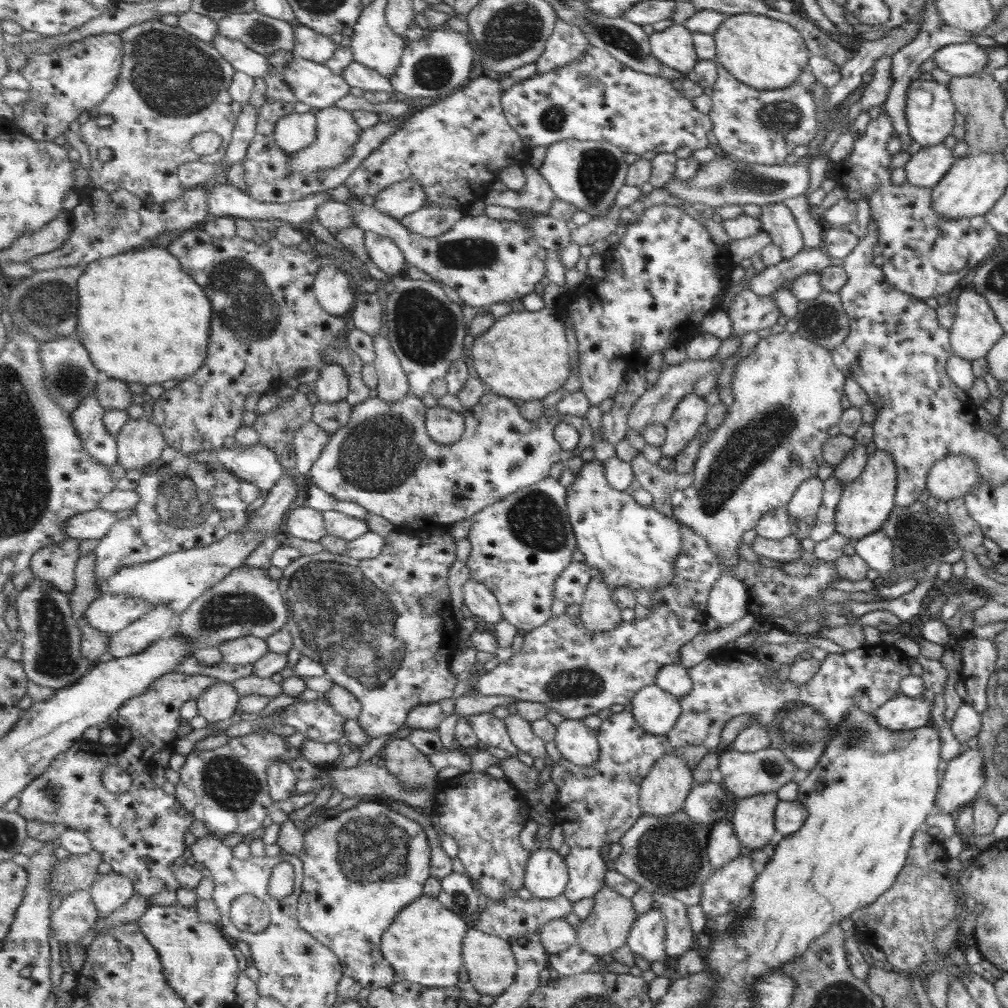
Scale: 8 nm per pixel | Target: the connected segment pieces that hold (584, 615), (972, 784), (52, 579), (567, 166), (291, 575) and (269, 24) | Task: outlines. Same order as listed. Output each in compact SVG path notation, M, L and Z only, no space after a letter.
M593 569L593 580L580 606L579 616L592 633L615 630L623 620L621 609L613 601L612 592L604 582L605 575L599 569Z
M973 748L959 753L947 762L941 775L934 802L935 809L954 816L981 793L984 777L979 750Z
M69 538L67 542L38 550L31 561L33 578L53 584L69 597L76 585L76 568L81 556L79 543L78 539Z
M576 138L547 147L545 159L539 168L557 198L578 206L593 218L607 216L612 210L619 191L626 185L629 169L630 165L625 162L625 150L610 142L581 141Z
M442 529L440 531L434 530L431 533L427 533L425 538L420 538L417 536L417 533L406 531L406 530L397 530L396 532L391 533L389 537L385 538L385 546L381 551L381 554L377 558L373 559L365 559L365 560L357 560L356 558L351 558L349 555L340 555L335 553L330 553L329 551L322 551L321 553L315 553L314 555L303 555L299 560L290 564L284 571L282 577L279 579L280 581L280 590L282 591L283 597L286 600L287 607L290 608L289 614L289 629L293 632L294 637L294 646L297 648L302 655L310 655L316 660L320 660L324 663L324 667L327 671L327 678L331 679L335 683L339 683L341 686L350 690L360 701L362 704L362 713L358 716L358 723L369 733L369 737L379 738L381 736L389 735L393 732L397 732L397 730L401 730L407 726L406 722L408 721L409 713L420 704L431 704L436 702L445 701L446 699L453 698L453 694L455 694L455 688L457 688L458 680L453 674L451 668L452 658L454 654L458 651L459 648L459 622L455 621L455 614L453 614L453 604L451 604L451 590L449 590L449 586L447 586L447 578L449 578L449 568L451 568L451 564L457 560L457 544L455 544L455 540L451 538L447 529Z
M256 10L231 13L219 20L218 26L221 36L237 40L265 56L295 52L298 45L298 35L291 23Z

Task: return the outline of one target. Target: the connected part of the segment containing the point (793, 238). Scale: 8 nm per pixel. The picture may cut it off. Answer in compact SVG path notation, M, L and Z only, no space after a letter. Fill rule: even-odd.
M784 204L761 205L758 219L762 230L780 248L781 260L789 260L802 250L800 230L790 210Z

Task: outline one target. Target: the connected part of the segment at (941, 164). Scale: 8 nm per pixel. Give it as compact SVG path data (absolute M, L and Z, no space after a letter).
M942 142L922 146L903 166L906 181L911 186L932 189L953 164L951 152L952 148L945 147Z

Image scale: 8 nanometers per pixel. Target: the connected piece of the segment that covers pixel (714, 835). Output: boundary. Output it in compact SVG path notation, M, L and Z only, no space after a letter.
M721 819L711 825L707 841L707 858L716 869L739 856L740 842L735 836L729 819Z

